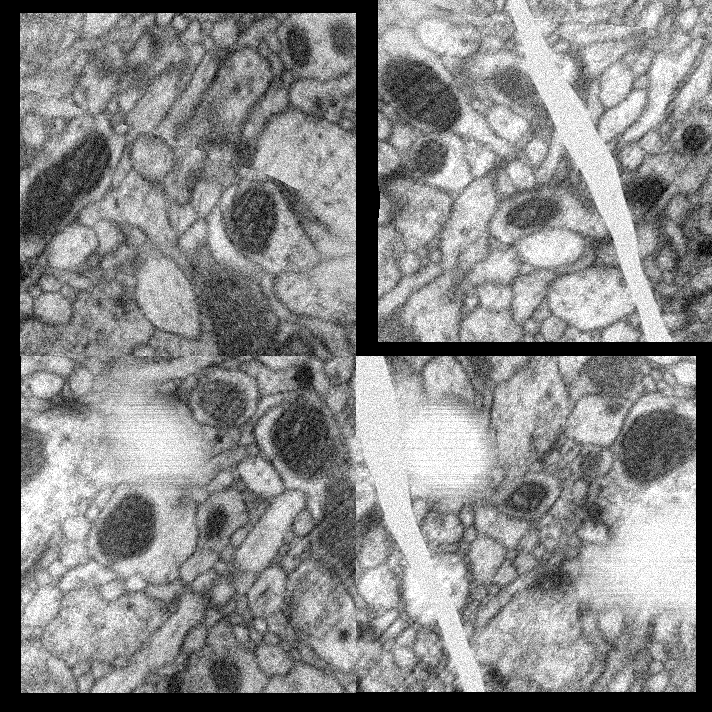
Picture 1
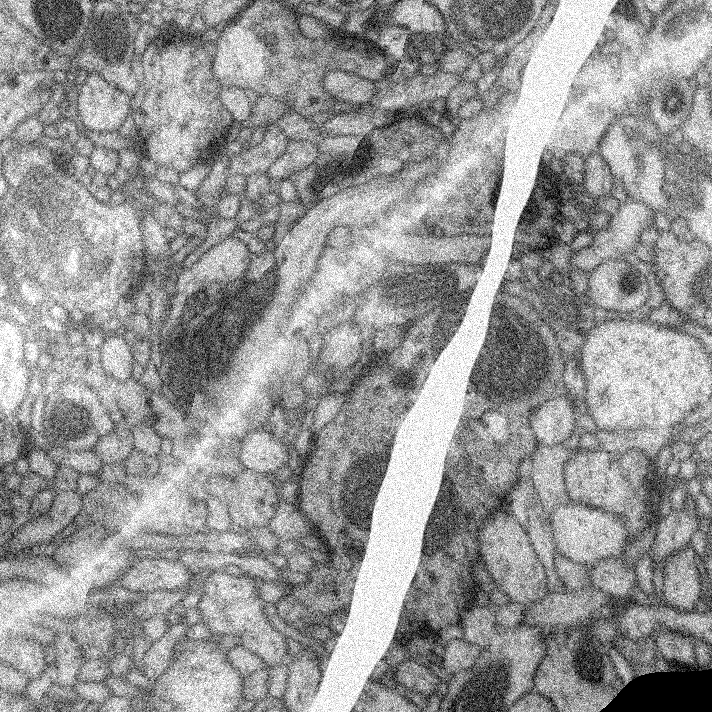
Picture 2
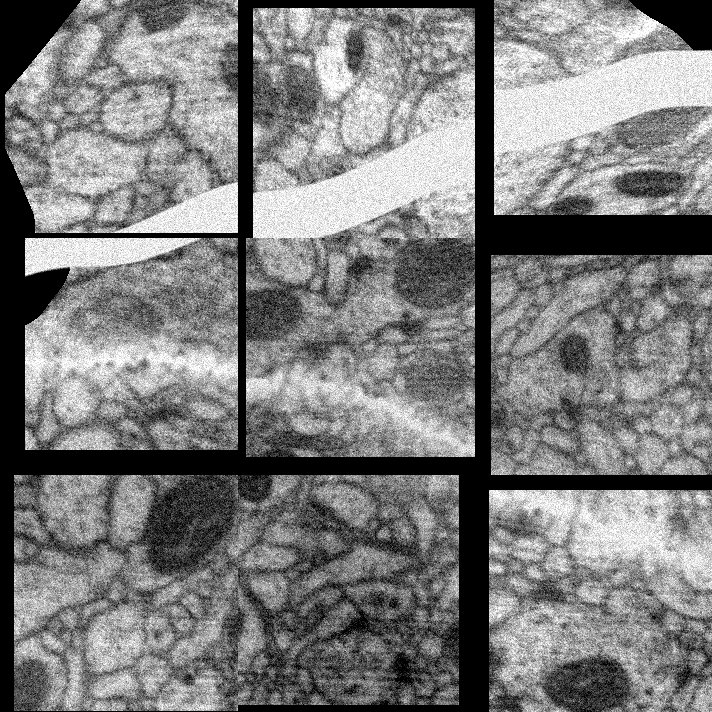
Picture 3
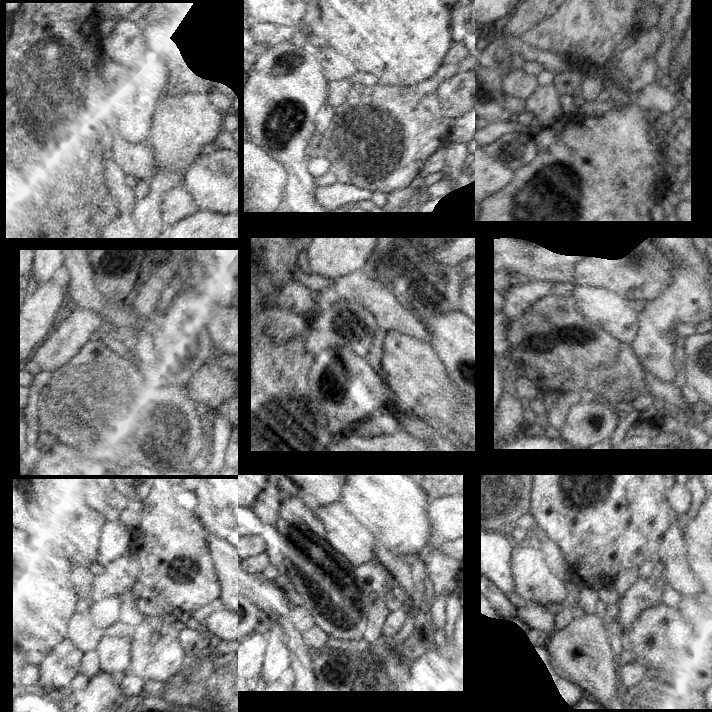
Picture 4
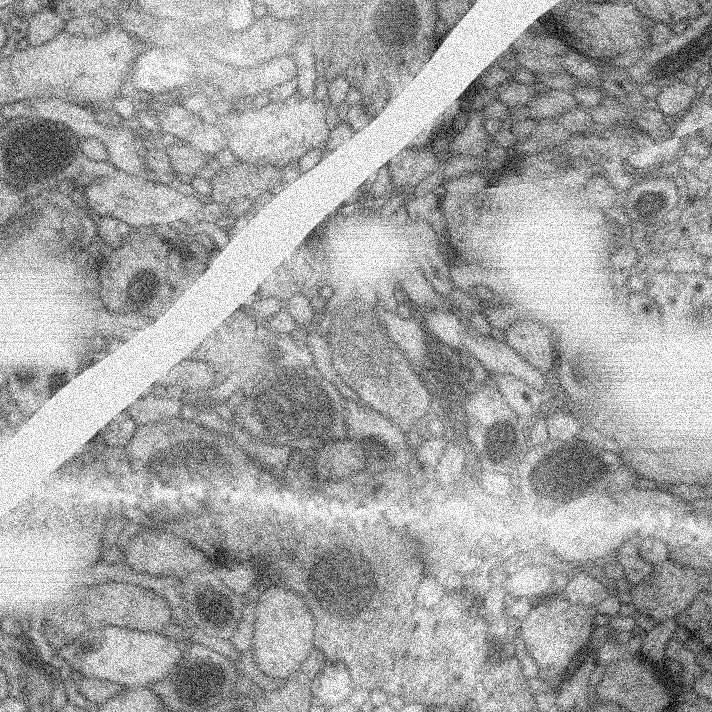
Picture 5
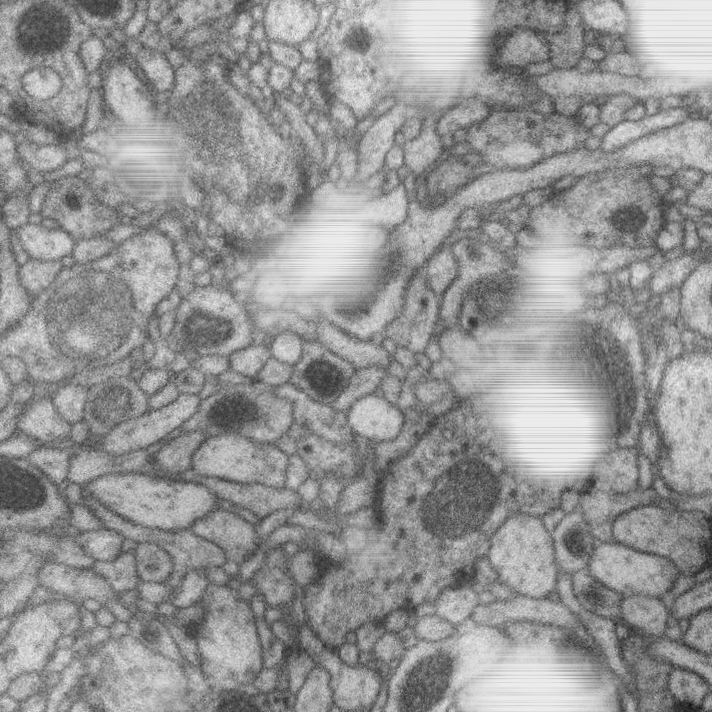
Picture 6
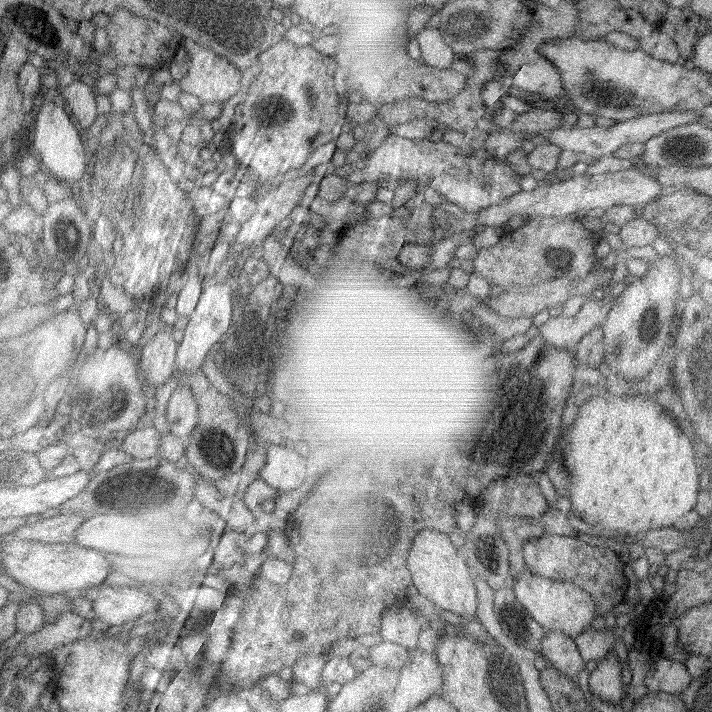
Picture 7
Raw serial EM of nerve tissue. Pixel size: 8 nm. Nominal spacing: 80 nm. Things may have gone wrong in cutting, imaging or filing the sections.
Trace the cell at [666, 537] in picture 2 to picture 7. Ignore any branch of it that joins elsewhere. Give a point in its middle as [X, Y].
[591, 646]

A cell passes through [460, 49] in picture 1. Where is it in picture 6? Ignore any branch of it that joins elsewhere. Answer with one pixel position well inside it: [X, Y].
[45, 245]

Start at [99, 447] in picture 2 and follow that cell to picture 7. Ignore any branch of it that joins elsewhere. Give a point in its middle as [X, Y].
[144, 443]

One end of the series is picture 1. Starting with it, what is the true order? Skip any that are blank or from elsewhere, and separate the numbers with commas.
1, 4, 3, 5, 7, 6, 2

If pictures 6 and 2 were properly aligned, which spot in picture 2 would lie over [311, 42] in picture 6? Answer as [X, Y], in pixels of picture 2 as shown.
[126, 124]

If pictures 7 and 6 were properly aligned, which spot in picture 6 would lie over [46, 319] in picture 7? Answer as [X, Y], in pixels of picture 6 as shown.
[131, 246]

